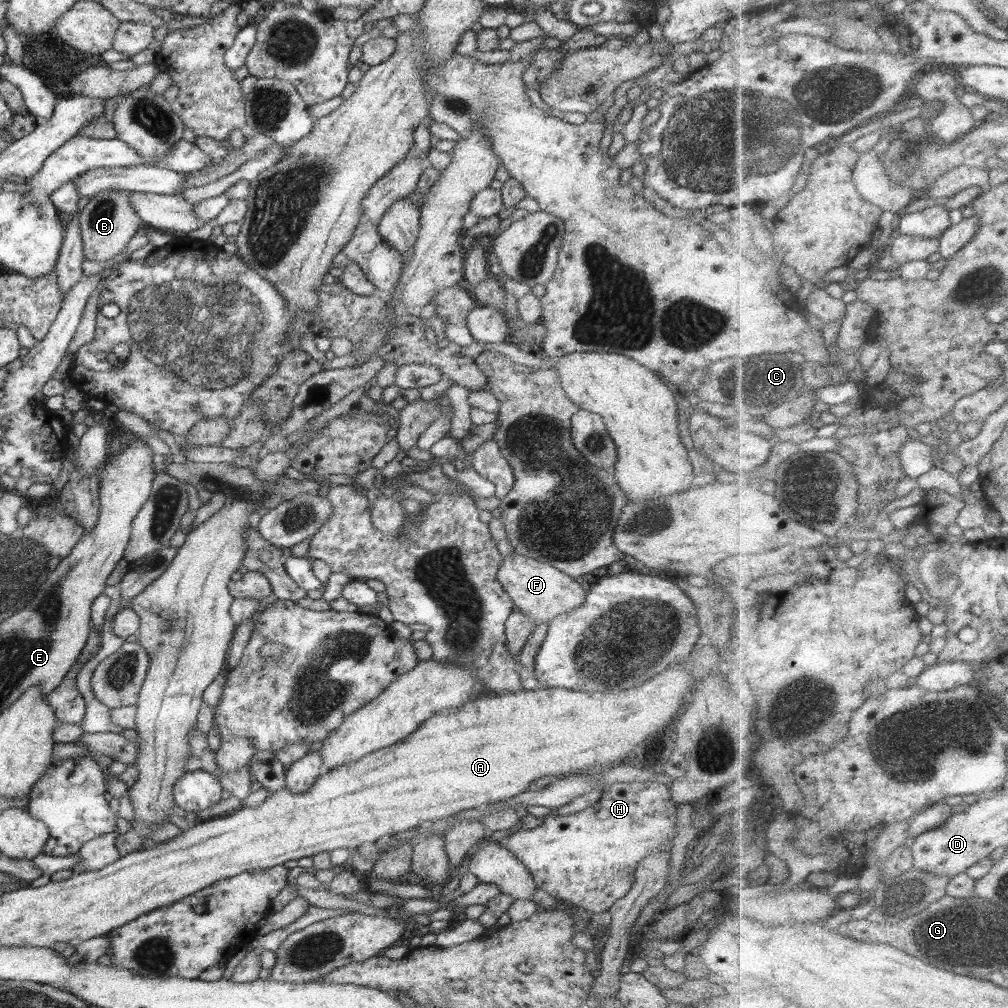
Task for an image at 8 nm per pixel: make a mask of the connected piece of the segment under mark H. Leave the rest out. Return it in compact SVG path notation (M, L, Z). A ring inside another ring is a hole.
M616 782L604 790L601 798L592 806L574 814L552 813L532 830L520 829L503 837L499 845L515 854L515 857L530 871L537 888L560 901L582 906L588 913L598 913L609 908L628 894L634 884L634 868L644 856L652 854L660 844L672 838L676 832L676 803L670 800L670 790L664 784L654 782Z

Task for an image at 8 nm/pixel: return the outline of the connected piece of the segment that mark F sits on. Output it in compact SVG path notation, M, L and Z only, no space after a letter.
M515 553L504 557L504 561L498 569L497 580L510 595L516 606L515 610L522 611L528 618L532 618L535 624L550 623L556 616L572 612L584 604L587 595L587 591L574 578L564 572L553 568L550 564L545 564L543 561Z

